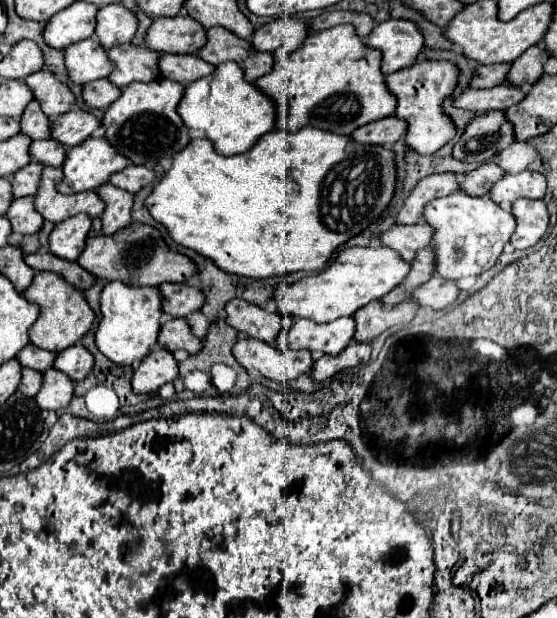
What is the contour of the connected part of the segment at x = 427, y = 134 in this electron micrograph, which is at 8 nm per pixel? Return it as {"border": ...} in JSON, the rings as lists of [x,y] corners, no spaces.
{"border":[[[425,60],[409,68],[403,68],[395,74],[389,74],[385,78],[391,94],[397,96],[395,116],[401,116],[401,120],[407,122],[407,134],[405,134],[407,148],[423,156],[431,156],[455,136],[455,124],[441,112],[441,102],[453,92],[457,84],[457,76],[459,70],[455,64]]]}

